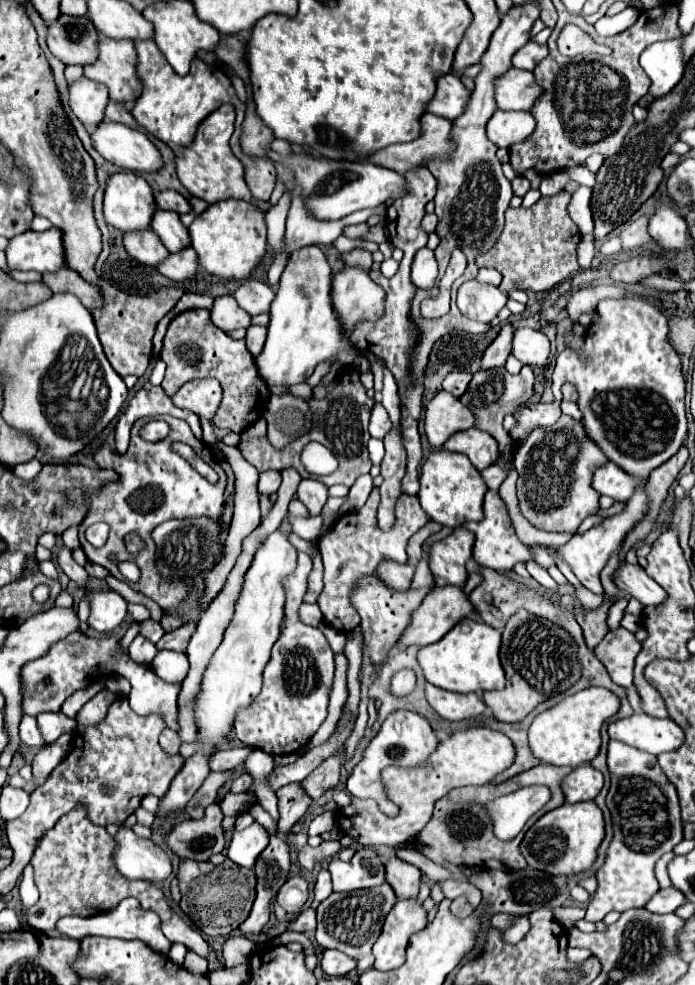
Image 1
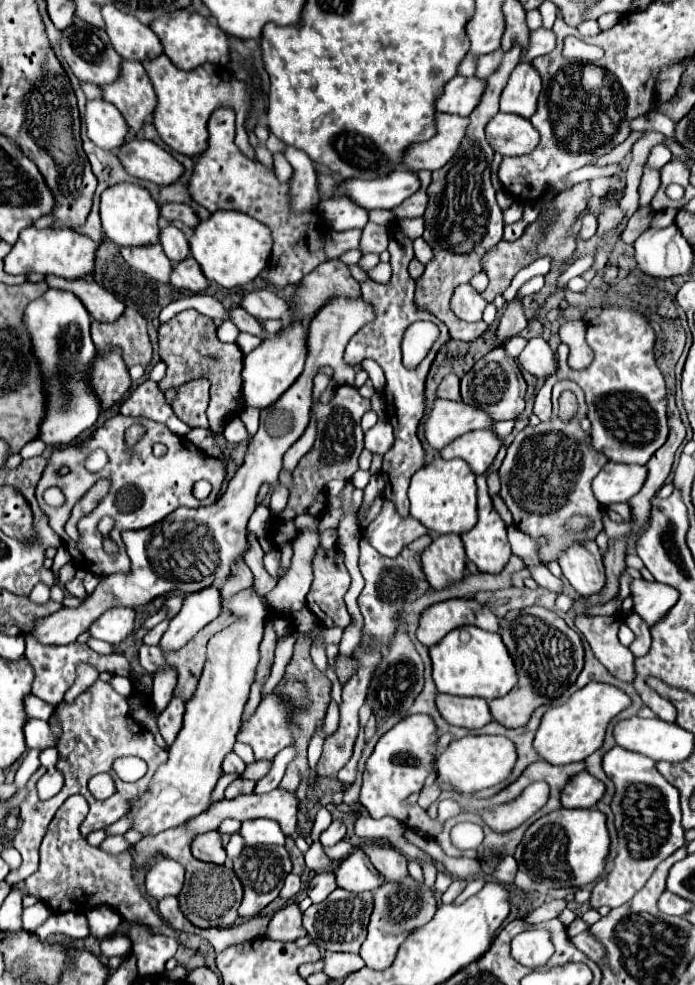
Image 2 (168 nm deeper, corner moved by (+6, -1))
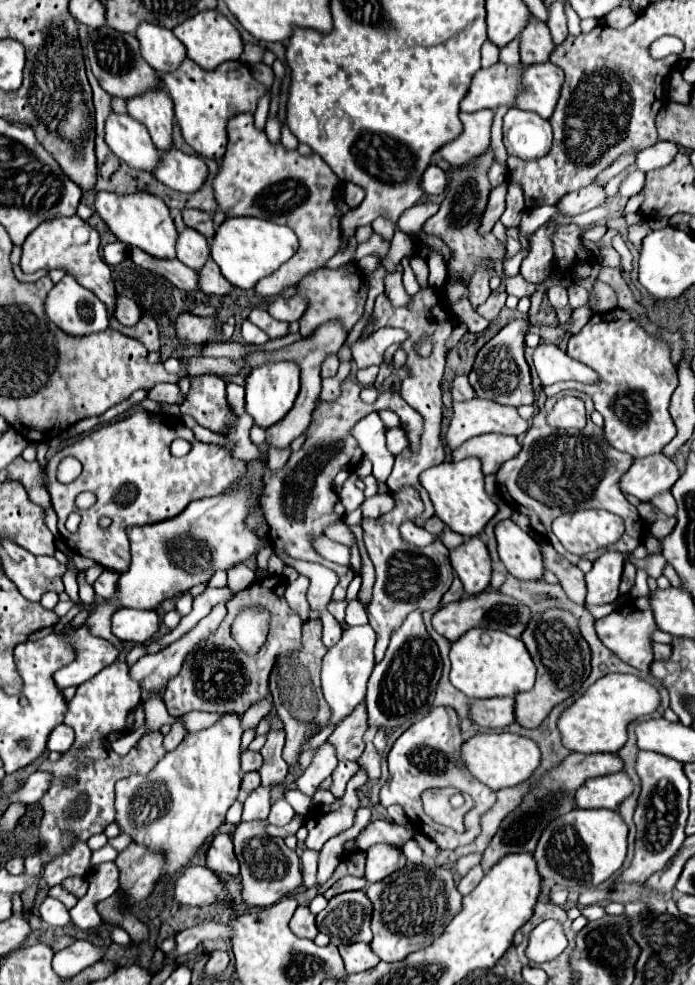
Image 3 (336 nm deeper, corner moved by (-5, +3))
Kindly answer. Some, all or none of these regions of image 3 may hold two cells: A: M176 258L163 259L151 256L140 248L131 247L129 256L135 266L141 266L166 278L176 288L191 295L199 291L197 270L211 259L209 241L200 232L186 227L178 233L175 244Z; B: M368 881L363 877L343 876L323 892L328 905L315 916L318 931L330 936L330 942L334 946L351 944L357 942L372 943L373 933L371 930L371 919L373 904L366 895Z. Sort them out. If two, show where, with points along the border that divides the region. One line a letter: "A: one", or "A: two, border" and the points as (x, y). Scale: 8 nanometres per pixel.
A: two, border (177, 256), (184, 264), (196, 270)
B: two, border (364, 889), (344, 891), (328, 900)

